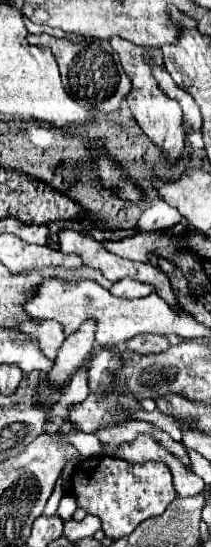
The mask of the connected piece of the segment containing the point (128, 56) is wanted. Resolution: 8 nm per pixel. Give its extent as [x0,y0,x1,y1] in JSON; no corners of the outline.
[110,38,186,160]

